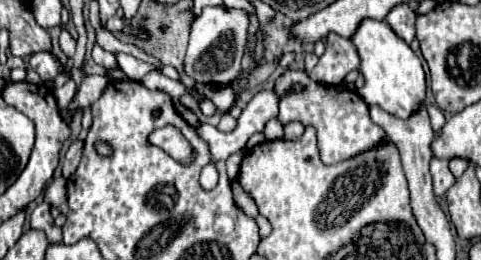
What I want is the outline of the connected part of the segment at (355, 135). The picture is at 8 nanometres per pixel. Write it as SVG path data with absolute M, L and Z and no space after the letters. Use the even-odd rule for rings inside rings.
M287 69L277 79L275 91L281 95L277 119L283 125L289 121L301 121L303 125L313 125L317 129L319 153L321 153L321 161L325 165L333 165L343 159L349 159L361 151L375 147L377 143L381 143L385 139L385 131L371 121L367 103L351 89L327 87L327 85L315 83L305 71ZM295 83L305 85L305 91L301 91L301 93L291 91L291 85L295 85Z

